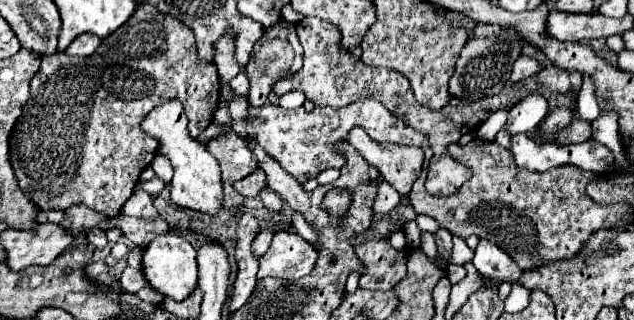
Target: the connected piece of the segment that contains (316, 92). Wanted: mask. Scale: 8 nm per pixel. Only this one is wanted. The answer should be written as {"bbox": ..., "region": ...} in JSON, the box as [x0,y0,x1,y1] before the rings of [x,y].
{"bbox":[272,18,530,196],"region":[[[304,18],[302,22],[296,24],[296,32],[298,32],[300,44],[304,48],[304,66],[296,74],[280,78],[274,84],[272,90],[276,92],[276,96],[282,96],[290,90],[302,90],[306,94],[306,98],[314,102],[314,106],[330,106],[330,108],[342,108],[356,100],[366,100],[366,98],[382,102],[394,116],[404,120],[404,124],[408,124],[410,128],[420,130],[428,136],[434,156],[428,166],[426,190],[432,196],[450,196],[470,178],[470,170],[466,166],[458,164],[454,158],[450,158],[446,152],[446,146],[452,142],[458,142],[458,138],[462,134],[476,130],[492,112],[512,106],[520,98],[530,94],[528,90],[512,90],[508,94],[490,96],[488,100],[478,100],[478,102],[468,102],[468,100],[456,98],[456,100],[450,100],[450,104],[446,104],[440,110],[430,110],[416,102],[414,92],[410,90],[408,78],[402,76],[400,72],[394,72],[388,68],[366,66],[362,60],[354,60],[348,52],[340,50],[338,48],[340,32],[336,28],[332,28],[332,24],[328,24],[320,18]]]}

